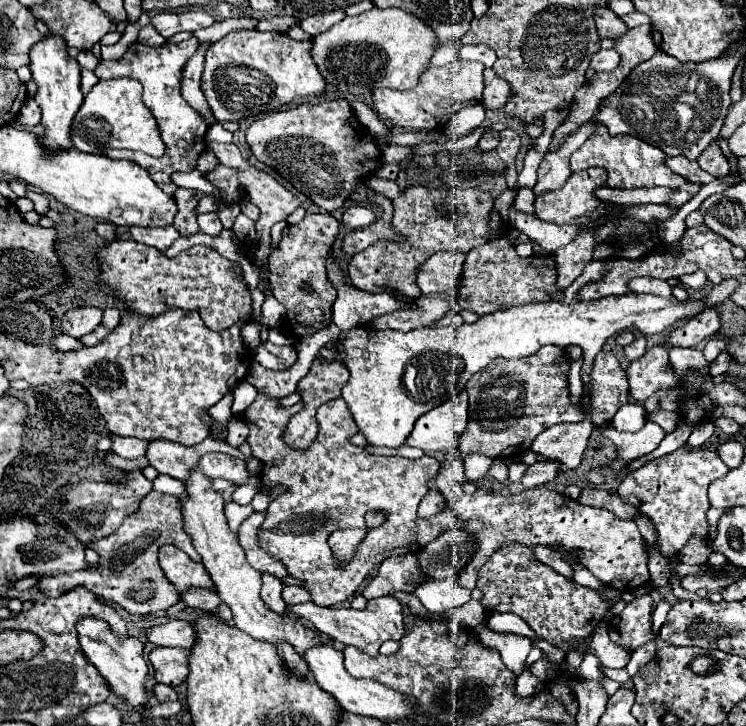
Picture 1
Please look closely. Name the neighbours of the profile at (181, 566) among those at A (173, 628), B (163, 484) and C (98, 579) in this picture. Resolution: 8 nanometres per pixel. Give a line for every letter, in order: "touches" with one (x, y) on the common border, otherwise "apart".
A: apart
B: apart
C: touches (163, 570)

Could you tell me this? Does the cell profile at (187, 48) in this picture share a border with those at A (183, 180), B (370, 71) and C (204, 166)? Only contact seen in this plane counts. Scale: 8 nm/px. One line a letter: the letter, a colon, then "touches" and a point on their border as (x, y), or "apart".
A: touches (179, 171)
B: apart
C: touches (199, 157)

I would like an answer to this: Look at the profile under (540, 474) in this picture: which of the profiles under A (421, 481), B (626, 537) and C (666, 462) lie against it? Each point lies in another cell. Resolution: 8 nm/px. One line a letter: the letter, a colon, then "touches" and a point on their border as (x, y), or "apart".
A: apart
B: touches (534, 487)
C: apart

